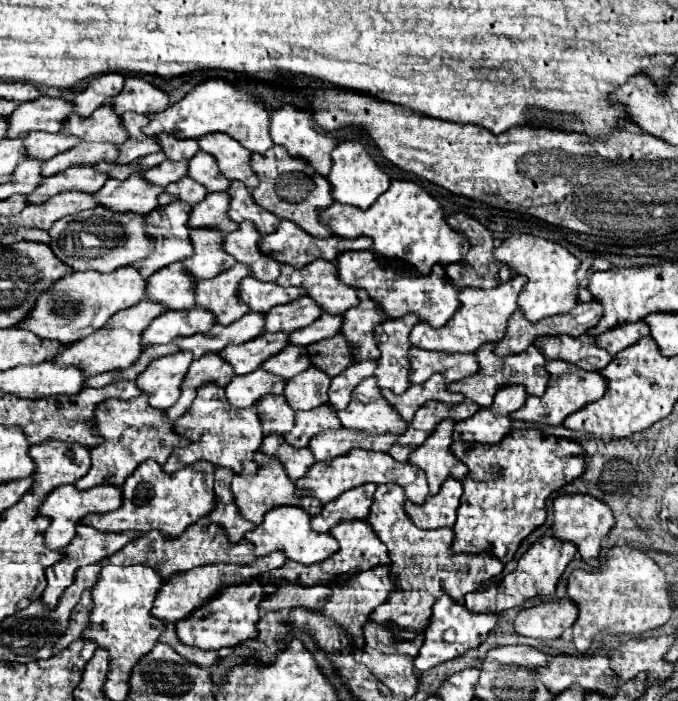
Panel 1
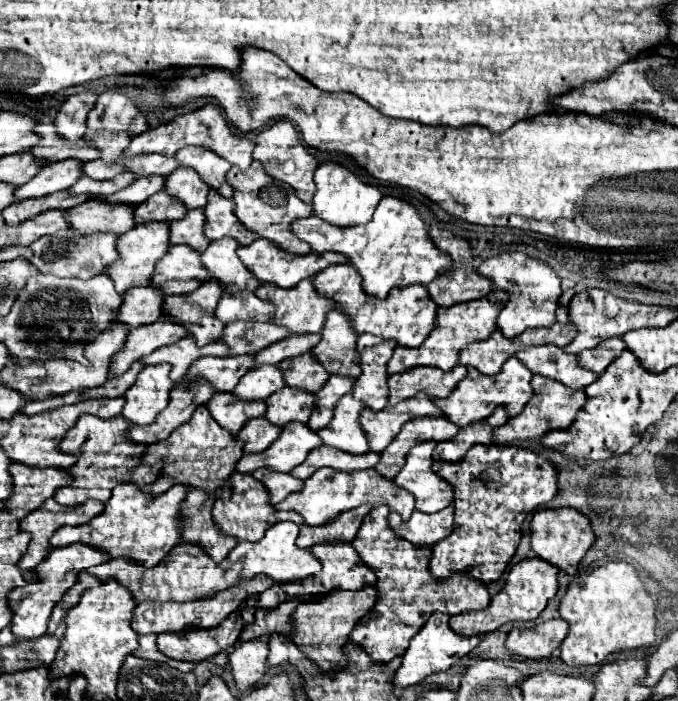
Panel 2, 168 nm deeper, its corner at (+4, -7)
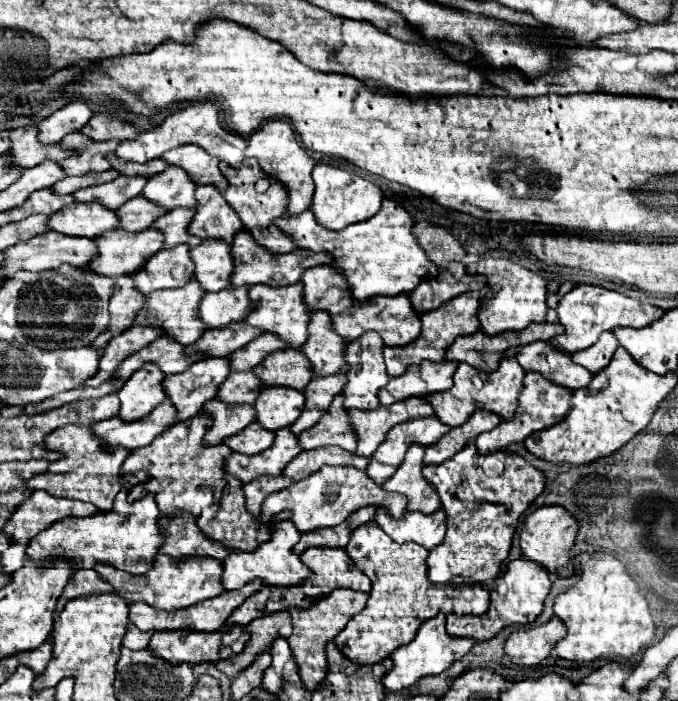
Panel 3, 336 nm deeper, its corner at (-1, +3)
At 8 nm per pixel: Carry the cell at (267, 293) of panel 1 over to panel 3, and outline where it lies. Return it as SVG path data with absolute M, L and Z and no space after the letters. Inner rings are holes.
M231 286L221 292L207 292L201 300L201 320L209 324L209 328L223 328L225 324L245 320L245 316L253 310L253 300L249 298L249 286Z

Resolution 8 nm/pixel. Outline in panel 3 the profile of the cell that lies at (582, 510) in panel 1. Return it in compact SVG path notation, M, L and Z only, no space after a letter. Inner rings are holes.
M541 506L533 514L527 516L525 528L521 532L521 550L523 554L545 566L551 574L569 564L569 552L575 544L575 536L579 532L579 520L563 506Z

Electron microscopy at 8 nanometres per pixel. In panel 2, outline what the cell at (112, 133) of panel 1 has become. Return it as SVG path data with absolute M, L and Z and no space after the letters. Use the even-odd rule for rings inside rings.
M46 132L42 136L42 140L30 152L38 162L46 162L46 164L60 162L66 158L90 162L90 160L96 160L100 156L100 152L96 148L88 146L84 140L68 142L68 140L60 138L56 132Z

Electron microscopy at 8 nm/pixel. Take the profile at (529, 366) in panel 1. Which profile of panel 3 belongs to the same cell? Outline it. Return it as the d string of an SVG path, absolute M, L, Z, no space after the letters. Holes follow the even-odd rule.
M503 358L499 368L495 372L481 372L477 368L473 368L471 364L459 364L457 372L455 372L455 384L451 390L445 392L433 392L427 396L427 400L433 404L435 408L435 416L443 422L449 424L451 428L455 426L463 426L467 422L467 418L475 412L475 410L489 410L499 414L503 420L511 420L515 410L517 410L517 398L523 390L523 378L525 378L525 370L517 364L515 358Z

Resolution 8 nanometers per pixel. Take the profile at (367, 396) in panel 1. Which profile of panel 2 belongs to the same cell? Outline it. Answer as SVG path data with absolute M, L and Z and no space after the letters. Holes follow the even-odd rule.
M352 394L342 396L334 406L332 422L318 432L322 444L338 448L348 454L366 454L368 440L364 438L364 432L358 422L362 410L362 402L358 402Z

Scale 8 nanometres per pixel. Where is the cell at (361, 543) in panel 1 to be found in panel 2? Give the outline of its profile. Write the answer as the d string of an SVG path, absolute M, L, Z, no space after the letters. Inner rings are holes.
M328 544L312 546L310 550L320 562L322 572L316 580L316 594L328 594L332 590L362 590L364 586L376 586L374 572L356 556L352 544Z

